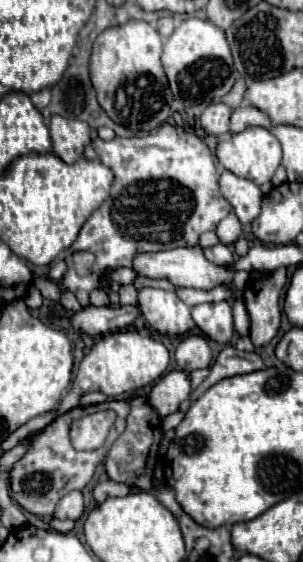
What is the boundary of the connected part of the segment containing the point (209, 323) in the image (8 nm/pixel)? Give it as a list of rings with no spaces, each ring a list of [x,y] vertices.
[[[216,302],[216,304],[198,304],[192,308],[192,318],[196,326],[214,342],[228,344],[234,334],[234,320],[230,304]]]

